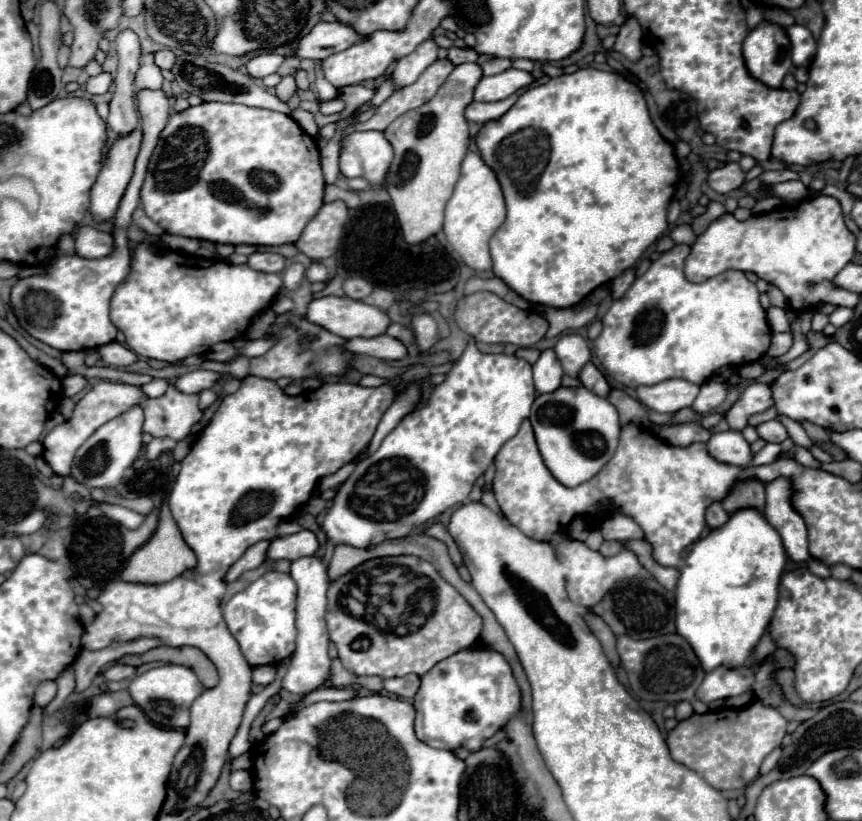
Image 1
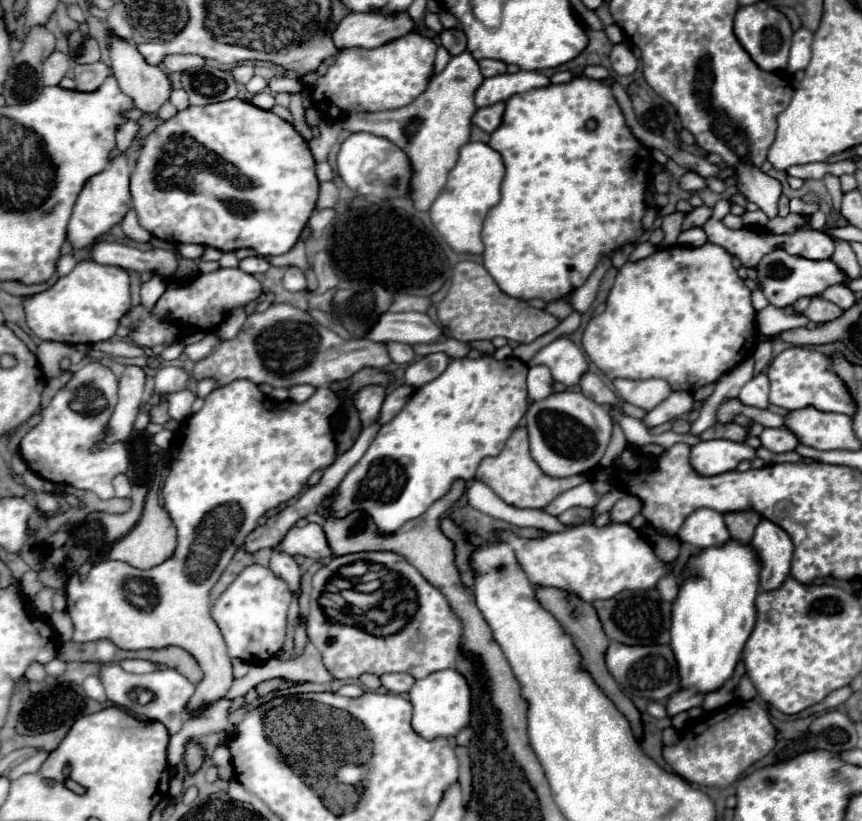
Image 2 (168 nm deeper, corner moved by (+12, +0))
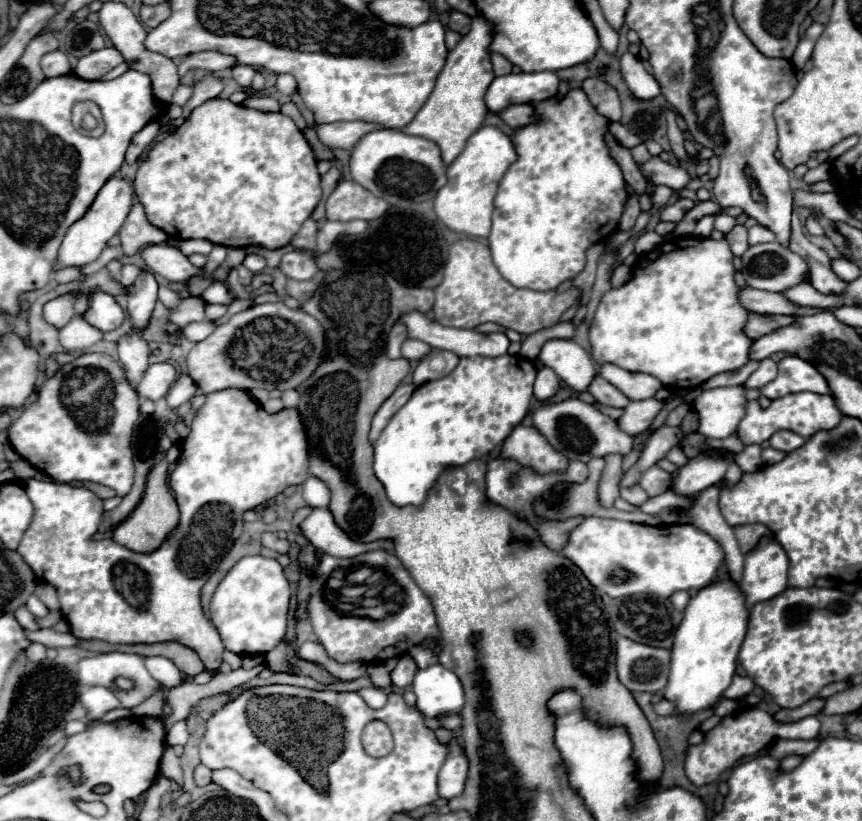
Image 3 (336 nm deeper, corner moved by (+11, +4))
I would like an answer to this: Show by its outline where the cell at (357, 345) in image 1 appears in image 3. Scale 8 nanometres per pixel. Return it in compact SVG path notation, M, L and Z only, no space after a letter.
M413 338L405 340L405 344L403 344L403 348L401 348L401 354L403 354L403 358L407 358L407 360L421 360L421 358L425 358L429 352L431 352L431 346L429 346L429 344L425 344L425 342L421 342L421 340L413 340Z

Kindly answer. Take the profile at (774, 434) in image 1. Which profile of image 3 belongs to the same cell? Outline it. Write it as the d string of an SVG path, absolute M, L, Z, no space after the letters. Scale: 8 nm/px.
M781 430L781 432L777 432L777 434L773 434L773 436L771 436L769 444L771 444L771 448L775 448L775 450L781 450L781 452L789 454L789 452L793 452L793 450L801 448L801 446L805 444L805 438L803 438L803 436L797 436L795 432Z

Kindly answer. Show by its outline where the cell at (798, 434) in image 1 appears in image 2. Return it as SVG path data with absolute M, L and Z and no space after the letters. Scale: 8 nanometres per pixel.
M758 374L748 384L744 384L744 388L738 394L738 400L744 406L766 410L768 408L768 390L770 390L770 386L768 386L766 374Z

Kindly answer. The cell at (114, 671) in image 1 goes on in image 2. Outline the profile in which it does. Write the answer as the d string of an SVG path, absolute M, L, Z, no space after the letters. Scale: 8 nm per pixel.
M122 660L120 666L126 672L136 672L136 674L144 674L144 672L152 672L156 670L156 664L148 662L148 660Z

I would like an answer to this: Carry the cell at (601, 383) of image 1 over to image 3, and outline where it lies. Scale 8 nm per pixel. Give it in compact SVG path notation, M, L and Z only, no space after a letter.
M595 376L595 380L589 386L591 396L607 406L615 406L615 408L625 408L629 404L629 398L625 394L621 394L613 384L609 384L607 380L603 380L601 376Z

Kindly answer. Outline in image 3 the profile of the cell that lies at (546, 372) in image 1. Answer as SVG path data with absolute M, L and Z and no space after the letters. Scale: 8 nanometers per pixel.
M541 368L535 380L535 398L545 402L559 390L559 376L551 368Z

